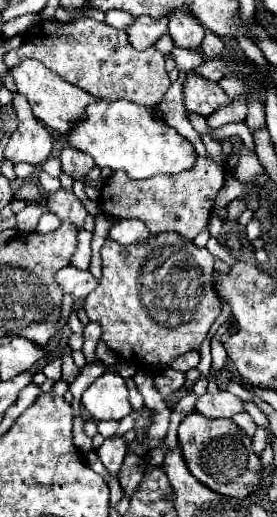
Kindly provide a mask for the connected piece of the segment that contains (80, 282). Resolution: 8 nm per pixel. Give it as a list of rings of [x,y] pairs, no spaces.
[[[62,267],[56,273],[56,283],[64,293],[68,293],[74,301],[86,299],[94,289],[96,289],[96,279],[90,271],[82,271],[76,267]]]

